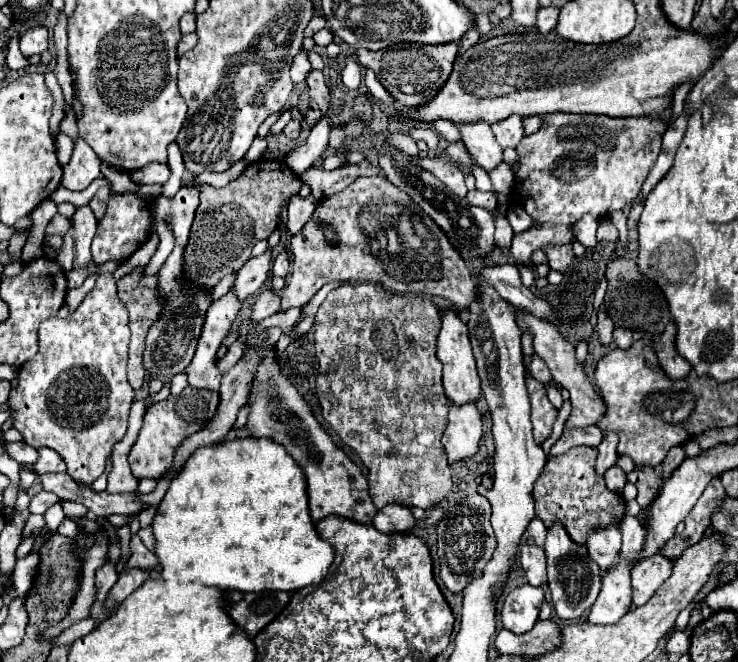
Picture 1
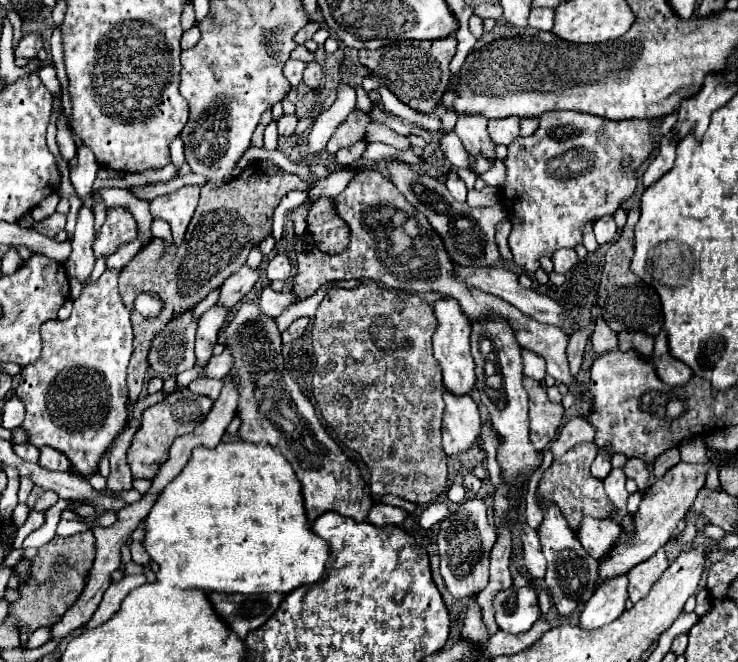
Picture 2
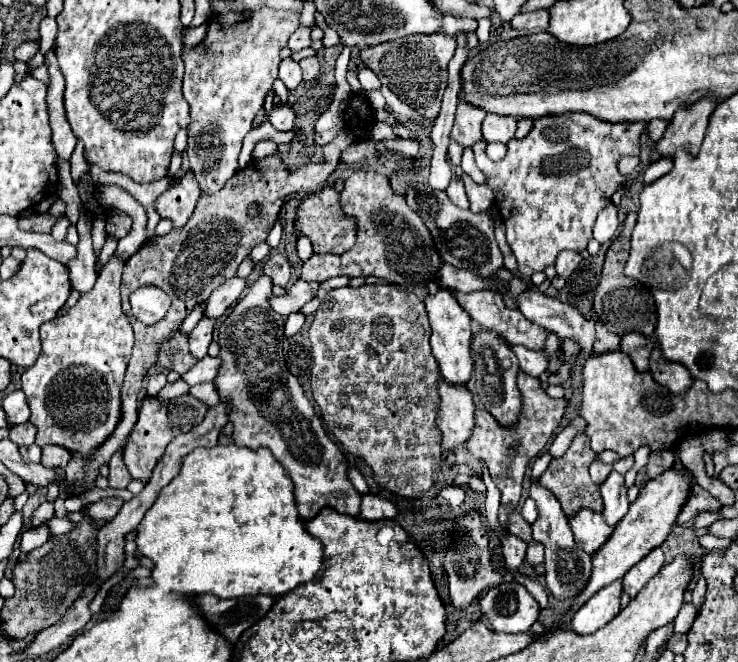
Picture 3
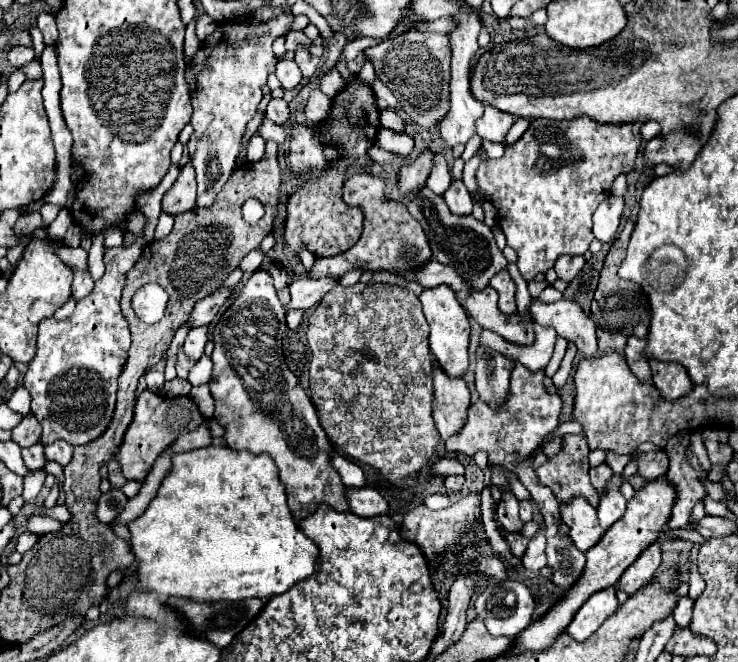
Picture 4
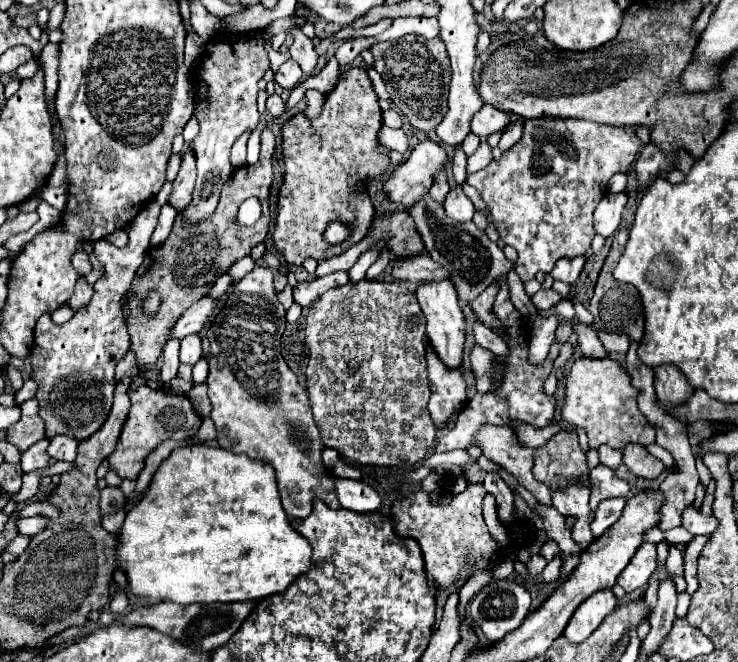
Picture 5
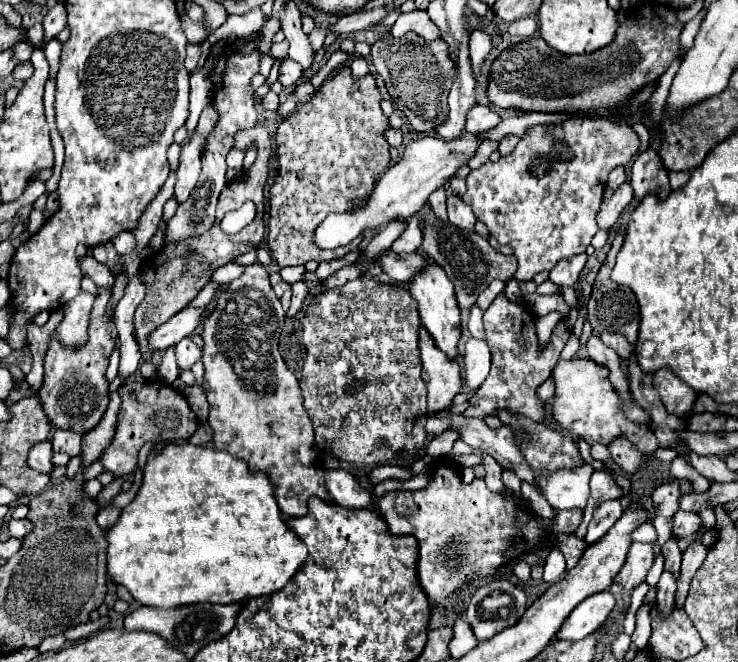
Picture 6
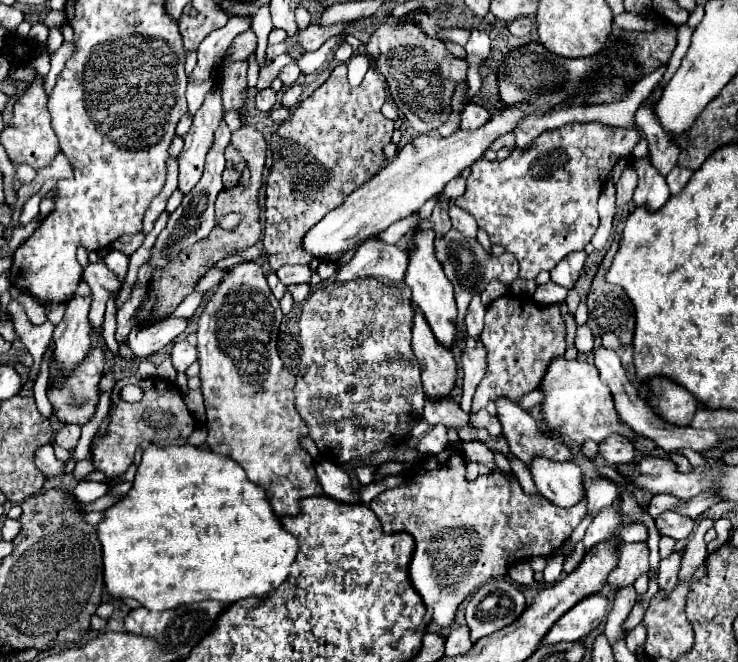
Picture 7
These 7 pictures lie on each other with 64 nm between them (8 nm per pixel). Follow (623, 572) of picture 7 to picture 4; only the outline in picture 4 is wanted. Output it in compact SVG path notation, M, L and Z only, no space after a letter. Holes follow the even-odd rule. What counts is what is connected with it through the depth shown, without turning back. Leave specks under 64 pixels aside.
M660 542L650 544L636 558L636 564L632 564L632 568L628 568L624 576L618 580L618 588L624 590L628 596L632 596L652 580L658 566L660 566Z

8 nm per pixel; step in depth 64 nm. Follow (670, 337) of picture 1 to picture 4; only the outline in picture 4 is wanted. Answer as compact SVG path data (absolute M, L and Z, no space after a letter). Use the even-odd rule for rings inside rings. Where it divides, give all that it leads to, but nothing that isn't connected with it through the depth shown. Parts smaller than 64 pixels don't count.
M650 360L650 368L652 368L652 382L658 388L660 396L666 396L666 400L672 402L692 392L694 384L680 364Z

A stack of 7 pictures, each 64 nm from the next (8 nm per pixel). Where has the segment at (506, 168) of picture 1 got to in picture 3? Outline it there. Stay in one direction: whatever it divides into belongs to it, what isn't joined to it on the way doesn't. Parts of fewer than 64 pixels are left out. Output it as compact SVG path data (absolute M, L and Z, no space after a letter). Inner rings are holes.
M471 147L464 149L461 167L463 171L474 180L474 182L478 184L484 184L486 182L486 176L481 173L481 171L476 166L476 163L473 162L473 153Z

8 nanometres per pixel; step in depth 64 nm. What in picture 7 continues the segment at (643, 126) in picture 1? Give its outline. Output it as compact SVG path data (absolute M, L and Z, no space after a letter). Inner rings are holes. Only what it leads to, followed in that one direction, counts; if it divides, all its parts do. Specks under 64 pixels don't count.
M574 122L574 124L566 124L562 128L556 128L556 130L548 130L548 132L542 132L532 146L528 146L526 150L520 150L520 148L514 148L512 154L502 160L502 162L488 162L486 158L480 158L476 160L476 164L472 164L472 174L470 178L466 180L466 192L454 200L454 204L458 208L464 208L468 214L472 214L478 222L478 228L482 228L488 236L490 236L490 242L492 244L498 244L502 246L506 252L514 254L516 260L520 262L520 278L526 278L526 280L534 280L542 270L552 270L566 254L570 252L576 252L576 250L584 250L584 246L592 240L596 228L598 228L598 210L596 210L596 202L598 202L598 196L604 188L604 184L608 182L608 176L610 176L610 170L614 168L614 164L622 158L622 156L628 156L632 154L632 148L634 144L640 140L638 132L636 130L624 130L624 128L614 128L614 126L606 126L602 122Z

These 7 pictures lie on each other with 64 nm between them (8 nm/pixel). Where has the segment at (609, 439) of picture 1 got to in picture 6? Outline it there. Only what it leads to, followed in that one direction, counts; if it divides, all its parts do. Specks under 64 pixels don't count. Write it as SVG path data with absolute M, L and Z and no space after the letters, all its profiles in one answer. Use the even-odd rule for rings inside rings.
M602 470L594 472L592 478L590 478L590 498L588 498L588 504L584 508L584 520L580 522L580 526L576 528L574 536L576 538L584 538L586 534L586 528L592 520L592 512L606 500L616 500L616 498L622 498L622 488L614 482L614 478Z

